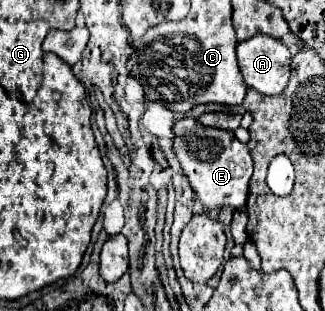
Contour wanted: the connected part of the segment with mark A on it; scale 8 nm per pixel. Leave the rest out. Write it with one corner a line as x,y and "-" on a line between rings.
268,35
240,41
236,47
236,59
248,87
264,95
280,95
286,89
292,55
282,41

